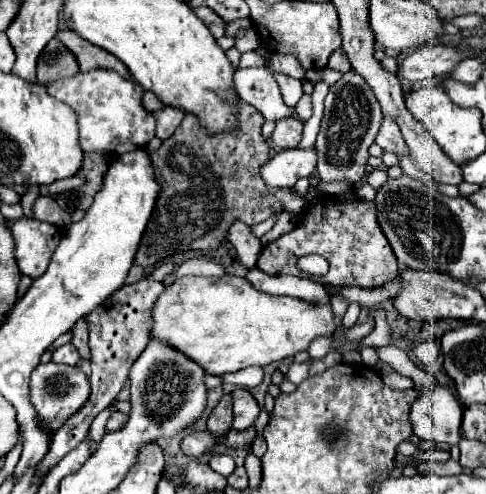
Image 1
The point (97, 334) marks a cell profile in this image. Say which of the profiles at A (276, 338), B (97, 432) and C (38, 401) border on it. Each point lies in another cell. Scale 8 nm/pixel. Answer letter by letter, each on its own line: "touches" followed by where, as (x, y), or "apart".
A: touches (150, 314)
B: touches (98, 414)
C: touches (78, 410)

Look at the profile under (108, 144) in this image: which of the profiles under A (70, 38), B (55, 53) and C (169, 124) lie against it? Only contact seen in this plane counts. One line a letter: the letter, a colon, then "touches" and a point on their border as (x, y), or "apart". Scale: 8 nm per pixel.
A: touches (107, 69)
B: touches (63, 78)
C: touches (156, 122)

